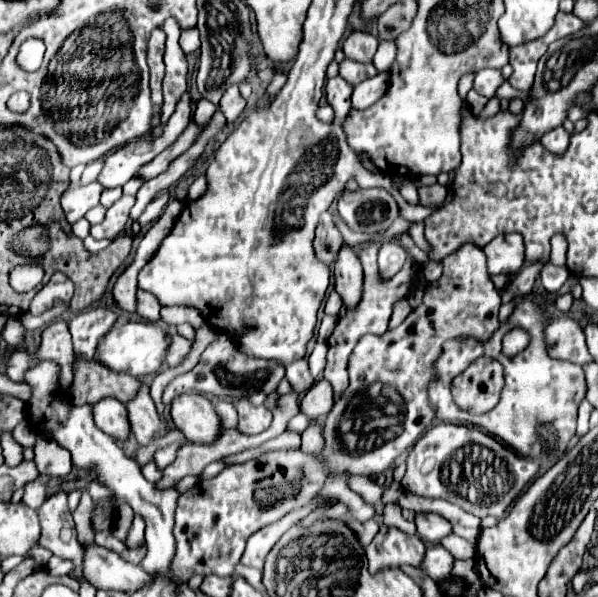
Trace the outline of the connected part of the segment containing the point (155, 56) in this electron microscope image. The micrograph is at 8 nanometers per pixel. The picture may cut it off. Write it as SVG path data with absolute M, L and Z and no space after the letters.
M154 29L148 41L148 65L150 65L150 89L152 103L158 107L162 103L162 77L164 77L164 49L166 49L166 33Z

